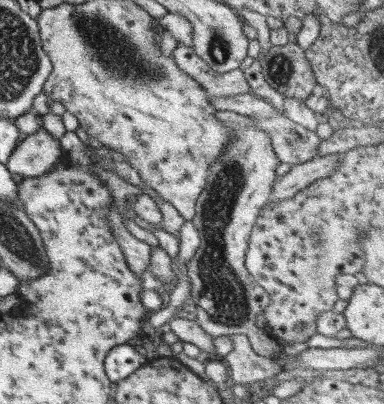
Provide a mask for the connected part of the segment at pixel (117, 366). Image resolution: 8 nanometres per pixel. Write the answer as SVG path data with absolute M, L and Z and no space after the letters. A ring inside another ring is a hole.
M127 343L111 348L104 357L103 369L107 379L115 384L126 378L131 372L142 366L148 359L144 349L139 349Z

